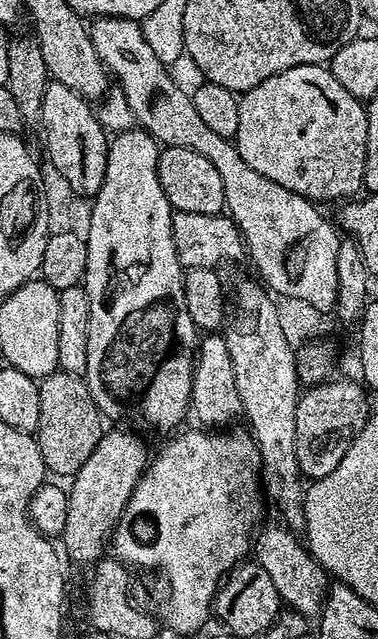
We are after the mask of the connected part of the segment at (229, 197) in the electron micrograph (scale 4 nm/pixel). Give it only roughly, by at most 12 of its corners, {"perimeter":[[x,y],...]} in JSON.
{"perimeter":[[140,23],[88,25],[136,123],[203,154],[260,283],[327,313],[342,237],[314,201],[251,170]]}

